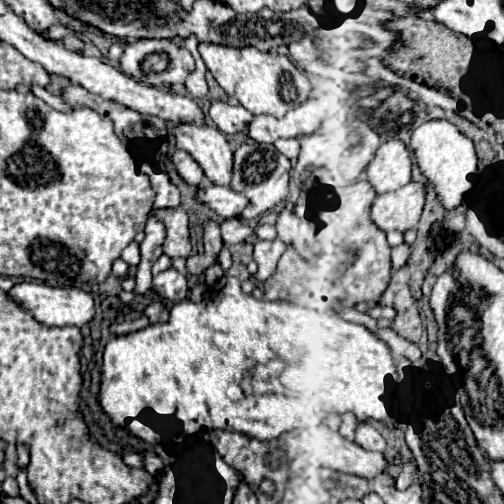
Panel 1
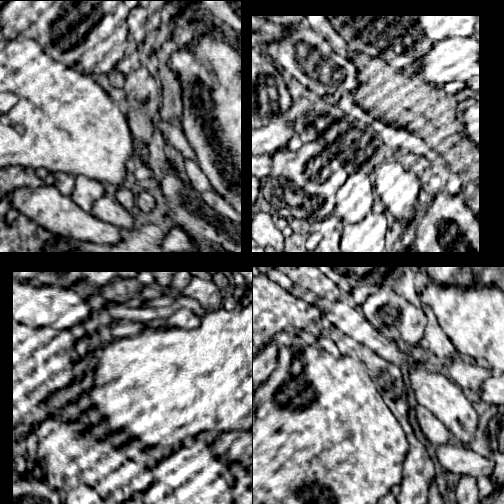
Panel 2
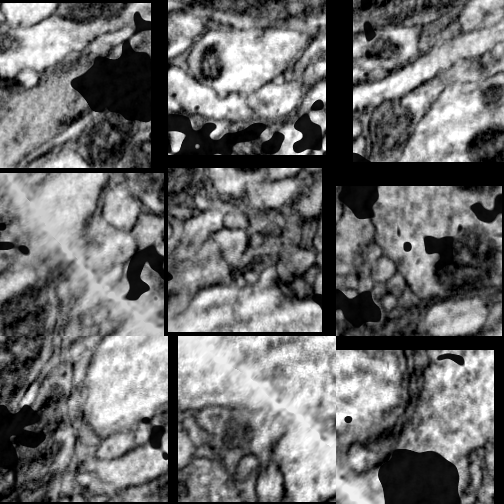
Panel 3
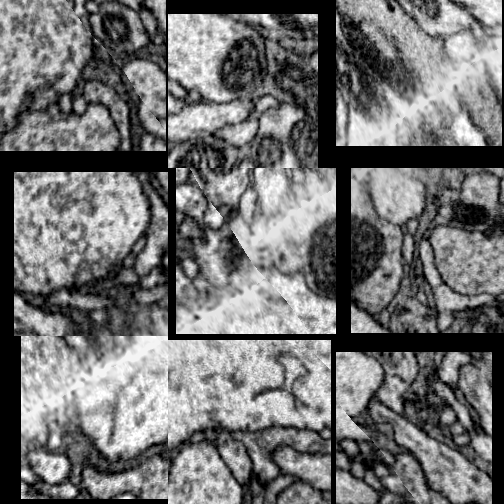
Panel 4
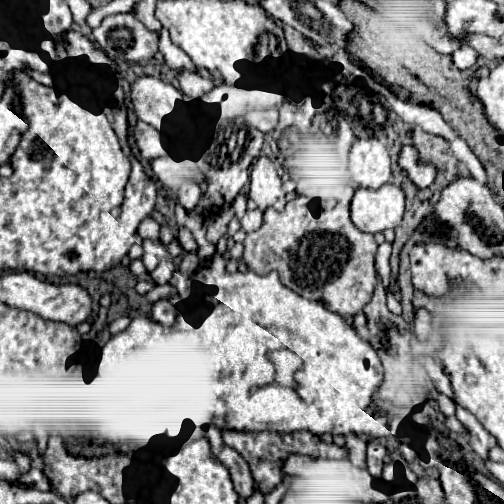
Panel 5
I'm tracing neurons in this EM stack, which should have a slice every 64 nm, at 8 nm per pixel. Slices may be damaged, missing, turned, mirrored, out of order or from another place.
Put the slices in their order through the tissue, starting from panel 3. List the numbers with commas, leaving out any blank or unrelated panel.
3, 1, 2, 5, 4

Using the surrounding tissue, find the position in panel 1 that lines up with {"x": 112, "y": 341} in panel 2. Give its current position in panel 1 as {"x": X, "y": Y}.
{"x": 105, "y": 339}

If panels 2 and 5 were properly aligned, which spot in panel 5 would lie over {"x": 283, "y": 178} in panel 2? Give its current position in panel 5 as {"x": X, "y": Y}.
{"x": 292, "y": 134}

